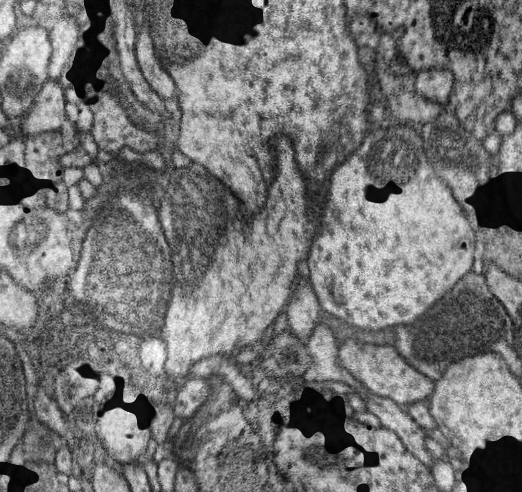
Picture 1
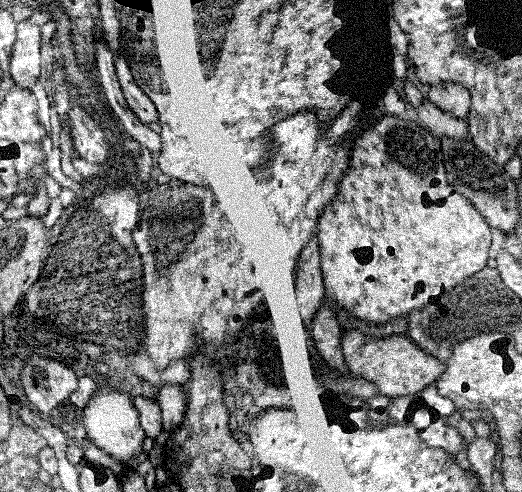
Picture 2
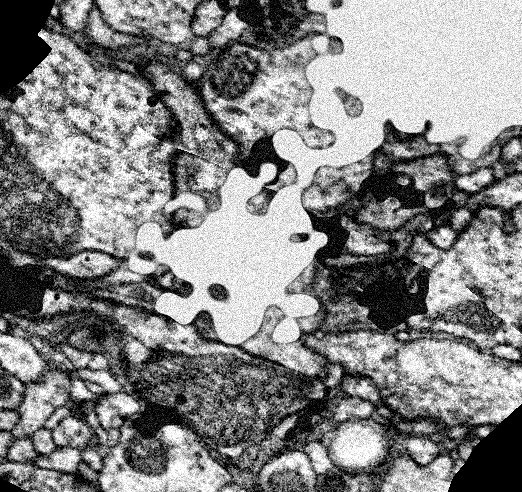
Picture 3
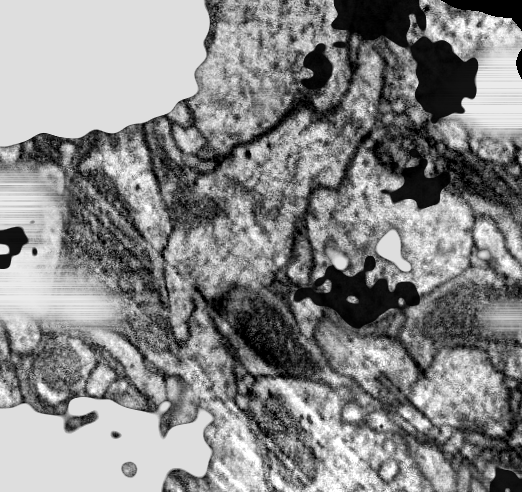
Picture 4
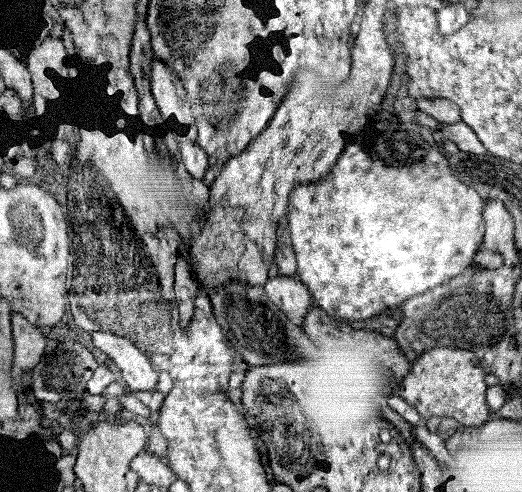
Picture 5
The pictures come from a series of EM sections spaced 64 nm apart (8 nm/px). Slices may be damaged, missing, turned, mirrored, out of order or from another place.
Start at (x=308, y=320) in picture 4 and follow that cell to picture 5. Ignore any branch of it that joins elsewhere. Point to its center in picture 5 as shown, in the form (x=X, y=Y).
(x=292, y=295)

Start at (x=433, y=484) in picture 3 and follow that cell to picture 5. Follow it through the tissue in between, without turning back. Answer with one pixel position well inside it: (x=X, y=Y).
(x=105, y=451)

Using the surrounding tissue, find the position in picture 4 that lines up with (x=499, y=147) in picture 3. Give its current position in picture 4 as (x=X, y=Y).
(x=457, y=424)

